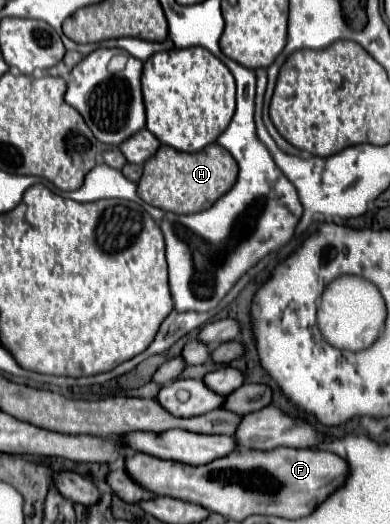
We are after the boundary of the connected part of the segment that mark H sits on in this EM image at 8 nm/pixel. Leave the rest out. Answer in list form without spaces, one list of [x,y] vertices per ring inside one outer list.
[[[217,143],[207,145],[197,153],[183,153],[173,147],[161,145],[153,157],[143,165],[141,181],[137,183],[139,197],[163,211],[177,215],[189,215],[209,209],[223,193],[227,193],[237,179],[235,159]]]

